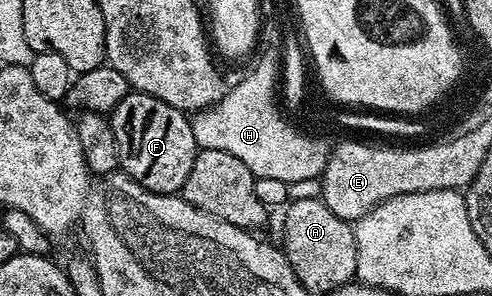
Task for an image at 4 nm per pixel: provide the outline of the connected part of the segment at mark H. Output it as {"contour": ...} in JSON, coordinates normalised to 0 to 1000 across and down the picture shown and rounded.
{"contour":[[[549,182],[537,186],[504,257],[480,287],[474,280],[435,358],[404,372],[392,389],[392,456],[404,503],[465,514],[482,537],[496,541],[496,554],[522,601],[577,608],[583,625],[608,608],[648,605],[665,561],[665,541],[671,537],[673,483],[667,486],[659,473],[661,463],[606,436],[575,389],[565,348],[567,277],[567,199]]]}

